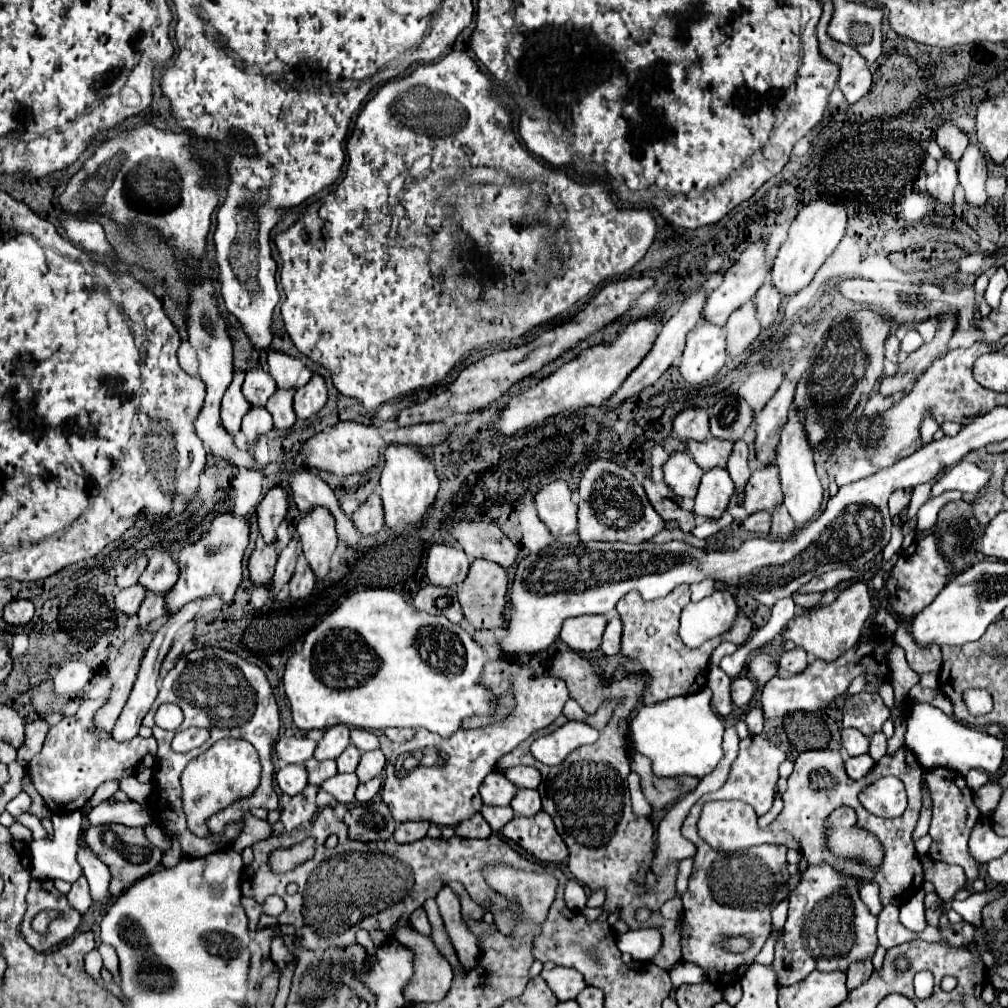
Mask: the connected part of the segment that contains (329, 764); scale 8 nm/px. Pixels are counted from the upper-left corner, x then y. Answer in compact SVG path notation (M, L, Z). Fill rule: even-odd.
M310 758L304 762L304 768L308 770L308 784L316 784L316 786L320 786L326 778L332 778L336 774L336 762L334 760L318 762L316 758Z

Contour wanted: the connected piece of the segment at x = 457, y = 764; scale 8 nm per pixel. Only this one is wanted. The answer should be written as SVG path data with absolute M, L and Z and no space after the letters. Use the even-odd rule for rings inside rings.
M498 660L488 662L484 670L484 682L492 690L492 694L500 696L508 688L516 694L516 708L512 714L494 726L486 728L460 728L452 738L444 740L436 734L430 734L428 730L418 730L416 736L410 742L400 744L388 764L386 764L386 778L382 786L382 800L390 808L396 822L408 822L408 820L428 820L436 826L456 826L458 822L470 818L472 814L480 812L482 798L478 794L478 786L496 768L496 760L504 756L506 752L514 750L522 740L526 740L532 732L550 726L560 714L566 704L568 688L562 680L552 676L534 676L532 668L522 668L520 664L512 660ZM436 750L438 756L444 756L444 766L410 766L406 764L406 758L414 752L426 752Z

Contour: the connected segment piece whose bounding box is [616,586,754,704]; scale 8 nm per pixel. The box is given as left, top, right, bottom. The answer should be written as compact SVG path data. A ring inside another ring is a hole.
M678 586L678 590L674 590L674 594L668 594L666 598L660 598L660 600L646 602L642 598L638 598L638 592L630 592L630 594L622 596L620 602L616 604L616 610L624 624L622 654L630 656L630 652L634 652L634 654L638 652L636 658L650 678L650 686L646 688L646 694L642 698L644 704L656 704L656 702L664 702L674 696L688 696L688 694L700 692L700 670L702 670L702 688L704 688L712 650L724 640L732 640L734 644L742 646L754 632L752 620L746 618L744 614L740 614L736 618L734 630L730 630L722 638L714 638L710 642L704 642L700 648L692 650L692 648L684 646L684 642L678 636L678 618L680 618L682 608L688 602L690 602L690 588Z

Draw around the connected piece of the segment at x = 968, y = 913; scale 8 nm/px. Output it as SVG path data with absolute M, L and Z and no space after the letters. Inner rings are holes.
M1000 886L992 888L992 890L984 890L984 892L974 892L966 900L952 900L952 910L958 912L966 922L970 922L974 926L980 926L982 924L982 906L984 906L984 902L992 902L1002 892L1006 892L1006 890L1002 890Z

